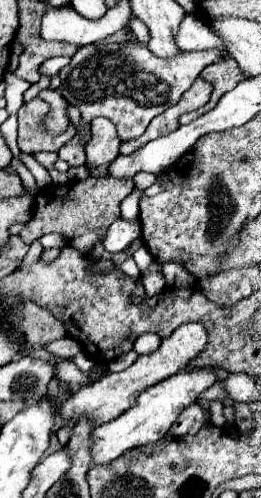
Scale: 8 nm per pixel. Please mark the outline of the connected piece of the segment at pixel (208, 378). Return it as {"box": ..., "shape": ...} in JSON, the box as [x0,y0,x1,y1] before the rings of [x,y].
{"box":[91,366,217,466],"shape":[[[203,366],[203,368],[193,368],[191,372],[177,372],[175,376],[169,376],[167,380],[161,380],[161,382],[149,386],[145,392],[139,394],[137,404],[133,408],[129,408],[115,420],[101,424],[93,430],[93,446],[91,446],[93,464],[97,464],[97,466],[109,464],[115,458],[119,458],[123,452],[127,452],[129,448],[161,440],[169,432],[173,422],[177,420],[181,410],[187,408],[189,404],[193,404],[195,398],[201,392],[205,392],[207,388],[211,388],[215,382],[217,382],[215,368]]]}

